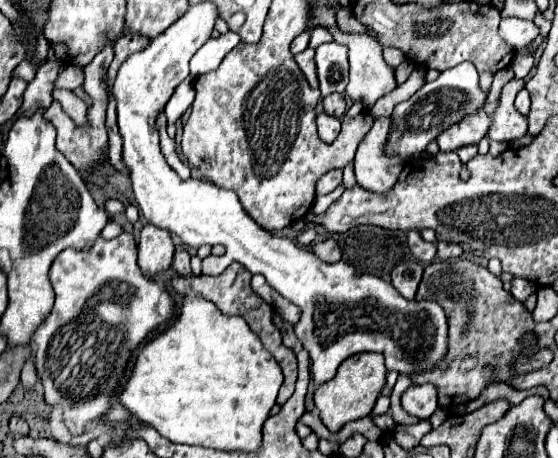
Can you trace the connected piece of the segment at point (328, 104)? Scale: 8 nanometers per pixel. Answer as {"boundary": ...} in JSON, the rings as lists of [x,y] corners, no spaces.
{"boundary":[[[328,94],[322,98],[322,108],[326,114],[330,116],[344,116],[346,112],[346,100],[344,100],[344,94]]]}

